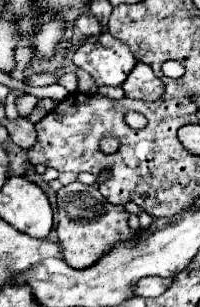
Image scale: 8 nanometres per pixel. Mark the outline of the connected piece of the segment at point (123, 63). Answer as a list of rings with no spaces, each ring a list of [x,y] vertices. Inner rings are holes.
[[[107,28],[99,40],[87,40],[75,52],[73,62],[77,68],[89,72],[97,86],[121,86],[137,64],[131,50],[115,40]]]

